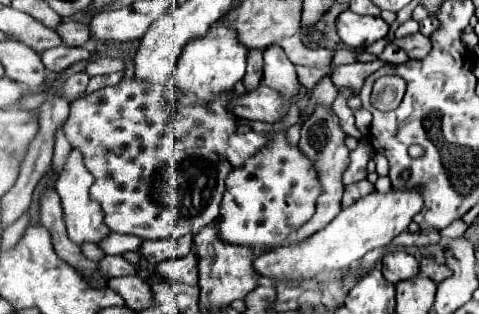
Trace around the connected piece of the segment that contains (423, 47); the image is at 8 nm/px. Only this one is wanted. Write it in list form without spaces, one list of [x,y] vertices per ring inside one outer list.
[[[415,33],[415,35],[407,35],[403,39],[393,39],[389,43],[395,43],[399,49],[403,49],[409,59],[423,59],[429,51],[431,51],[431,41],[429,37],[421,35],[421,33]]]

